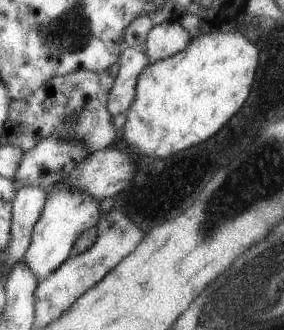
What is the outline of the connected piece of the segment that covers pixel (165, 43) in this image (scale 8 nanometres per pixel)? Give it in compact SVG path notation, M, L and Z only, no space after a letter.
M171 20L153 26L140 49L153 63L180 52L189 42L189 34L179 26L177 20Z

